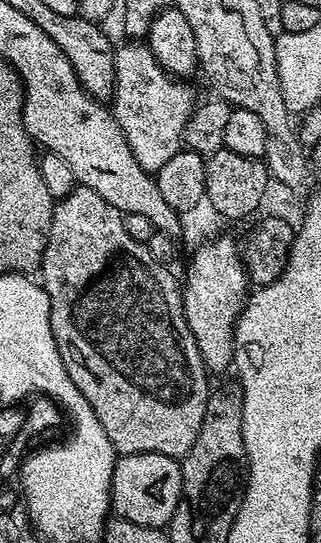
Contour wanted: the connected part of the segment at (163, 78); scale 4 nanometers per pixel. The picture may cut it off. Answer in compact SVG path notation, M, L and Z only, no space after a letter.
M124 42L116 48L114 70L116 71L116 93L113 94L110 107L122 134L138 158L142 170L155 173L174 154L181 151L184 132L198 99L192 93L191 83L170 75L154 58L152 49L144 42Z

